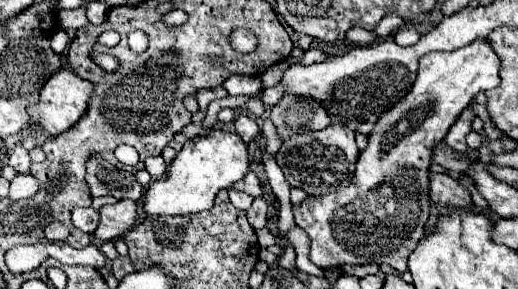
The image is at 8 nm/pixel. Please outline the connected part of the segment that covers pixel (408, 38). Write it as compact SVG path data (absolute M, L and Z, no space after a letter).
M404 25L394 33L394 41L402 47L415 45L418 39L420 39L420 33L414 27Z

